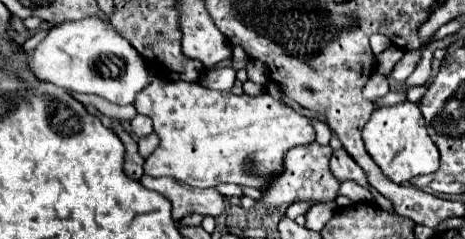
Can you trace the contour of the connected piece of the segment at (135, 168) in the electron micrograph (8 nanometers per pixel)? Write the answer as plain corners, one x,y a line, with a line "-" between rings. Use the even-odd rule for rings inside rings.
111,119
113,121
113,125
111,125
111,129
117,133
117,137
123,141
123,145
125,145
125,173
129,175
129,177
133,177
133,179
139,179
141,175
143,175
143,163
145,163
145,159
137,153
137,141
123,129
123,125
121,125
121,121
119,119

